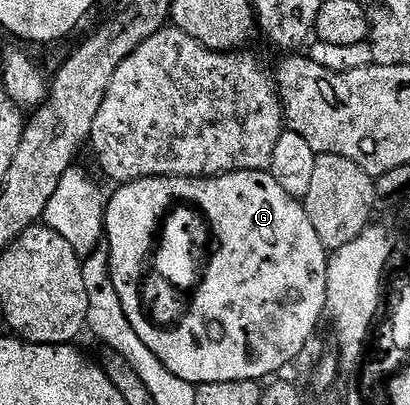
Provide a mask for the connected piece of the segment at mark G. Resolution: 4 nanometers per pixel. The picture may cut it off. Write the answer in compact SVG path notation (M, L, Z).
M234 171L228 175L221 175L213 179L179 179L176 183L167 183L171 187L171 199L199 199L203 207L207 207L207 215L215 219L215 235L219 235L219 255L215 255L215 263L211 263L211 271L207 271L207 283L203 283L203 291L199 291L199 299L195 299L195 315L183 323L183 331L155 331L151 323L143 323L143 310L141 309L140 287L136 283L119 283L117 293L120 294L121 305L128 315L128 319L137 336L141 337L145 345L157 355L158 360L166 369L176 377L193 384L212 383L213 381L267 381L278 376L282 367L287 367L307 347L311 334L319 327L319 318L324 318L327 310L327 260L329 252L327 247L317 237L317 229L313 229L313 221L305 213L302 202L294 199L267 171Z

